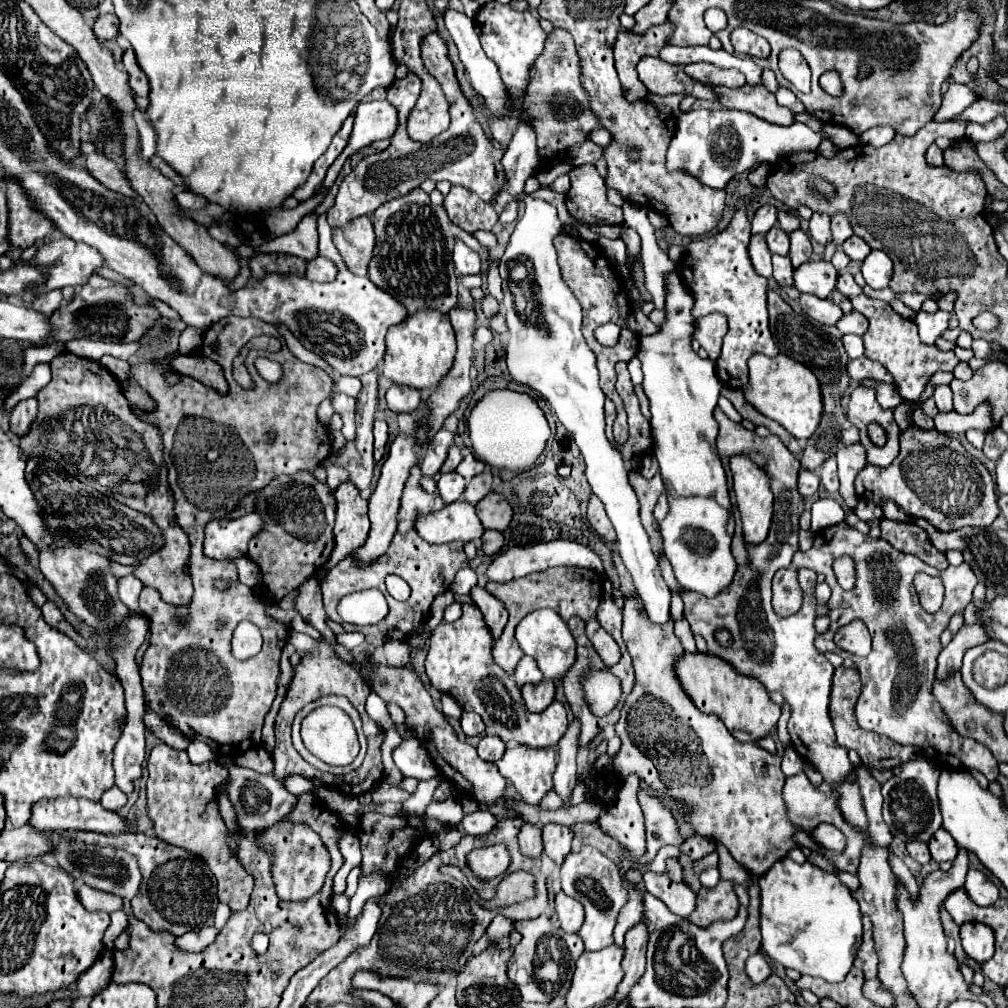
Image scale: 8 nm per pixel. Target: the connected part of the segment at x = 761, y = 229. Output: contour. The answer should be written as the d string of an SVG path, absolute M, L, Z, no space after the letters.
M763 205L755 211L751 219L751 231L757 235L765 235L777 223L777 209L773 205Z

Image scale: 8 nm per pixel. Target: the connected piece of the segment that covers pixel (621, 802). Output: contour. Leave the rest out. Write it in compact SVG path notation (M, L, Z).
M629 775L621 779L621 789L617 795L617 801L607 805L607 817L599 817L597 823L603 829L603 833L615 837L619 843L623 843L633 857L641 857L645 853L645 825L643 825L643 813L637 803L637 789L639 789L639 777Z

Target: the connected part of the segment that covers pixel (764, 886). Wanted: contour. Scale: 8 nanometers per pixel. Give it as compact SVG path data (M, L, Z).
M785 857L777 861L759 881L761 885L761 947L769 955L771 961L781 963L783 967L791 967L799 973L807 973L813 977L821 977L829 983L843 981L849 969L853 967L855 951L861 945L861 911L857 901L851 897L851 891L837 879L837 875L823 871L813 863L795 863Z

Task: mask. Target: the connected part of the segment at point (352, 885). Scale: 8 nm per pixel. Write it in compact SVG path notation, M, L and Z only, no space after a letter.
M357 866L350 872L346 879L347 886L345 894L349 897L349 899L353 897L357 890L360 872L361 868L360 866Z

